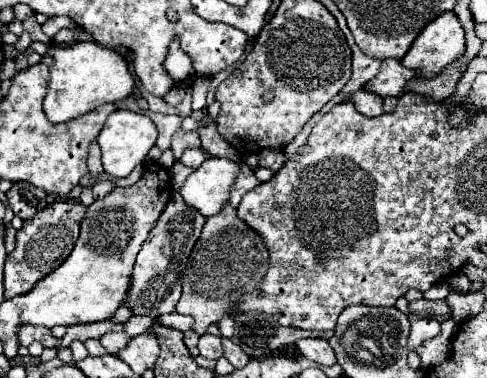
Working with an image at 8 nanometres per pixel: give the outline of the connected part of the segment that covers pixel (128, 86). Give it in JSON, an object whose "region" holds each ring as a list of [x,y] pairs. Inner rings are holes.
{"region":[[[81,41],[71,47],[51,47],[55,63],[51,65],[49,91],[43,101],[43,109],[49,121],[69,121],[83,113],[97,109],[103,103],[115,103],[129,97],[135,89],[135,77],[125,57],[117,51],[101,47],[93,41]]]}

